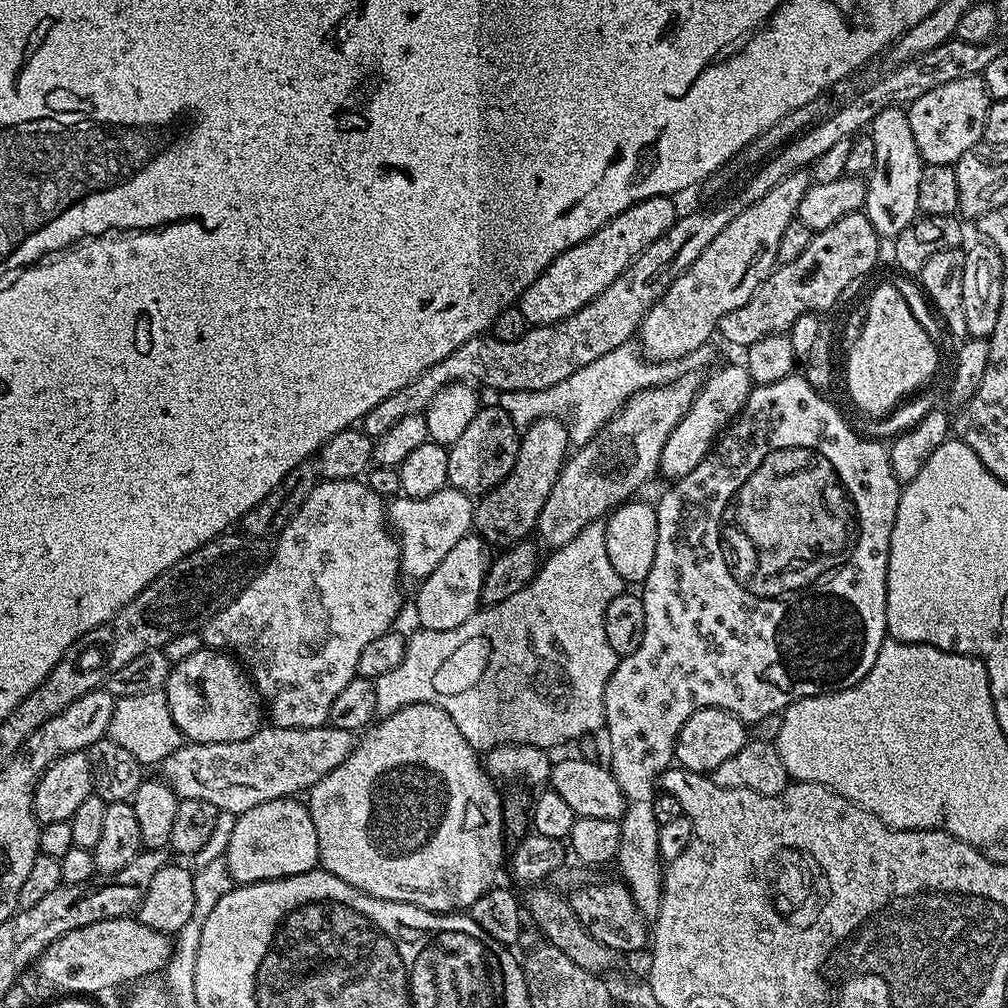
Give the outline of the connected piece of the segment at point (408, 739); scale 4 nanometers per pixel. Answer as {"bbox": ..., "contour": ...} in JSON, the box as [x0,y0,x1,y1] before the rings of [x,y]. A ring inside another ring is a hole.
{"bbox":[306,704,506,914],"contour":[[[407,704],[397,712],[389,712],[383,718],[377,719],[353,743],[349,756],[338,766],[334,766],[334,770],[330,770],[307,793],[306,803],[310,818],[314,818],[314,830],[318,830],[319,867],[374,898],[413,904],[422,910],[445,914],[456,914],[461,910],[471,909],[472,904],[478,902],[478,898],[482,898],[482,894],[486,894],[497,883],[496,875],[500,872],[500,863],[503,860],[505,863],[506,860],[502,796],[500,792],[496,793],[495,787],[497,788],[497,785],[485,772],[477,749],[472,748],[466,738],[462,738],[462,732],[458,730],[458,726],[454,726],[454,718],[450,718],[446,710],[436,704]]]}

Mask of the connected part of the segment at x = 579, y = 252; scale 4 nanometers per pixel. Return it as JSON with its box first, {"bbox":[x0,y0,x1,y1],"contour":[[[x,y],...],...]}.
{"bbox":[518,196,678,325],"contour":[[[655,196],[639,200],[634,206],[622,210],[622,214],[610,218],[610,222],[606,222],[606,226],[602,226],[594,234],[590,234],[590,238],[586,238],[582,242],[578,242],[578,246],[567,248],[562,254],[558,254],[554,258],[554,262],[550,262],[547,270],[534,282],[530,282],[528,289],[519,298],[518,307],[522,310],[524,317],[528,319],[529,325],[553,324],[582,310],[582,306],[586,306],[586,302],[598,298],[598,294],[602,294],[602,290],[606,290],[606,286],[610,286],[610,282],[614,282],[614,278],[618,278],[618,274],[622,274],[622,270],[626,270],[630,266],[630,262],[634,258],[638,258],[638,254],[642,254],[642,250],[646,250],[646,246],[650,246],[650,242],[662,238],[662,234],[666,234],[666,230],[670,230],[670,226],[674,226],[674,222],[678,219],[676,202],[671,196]]]}

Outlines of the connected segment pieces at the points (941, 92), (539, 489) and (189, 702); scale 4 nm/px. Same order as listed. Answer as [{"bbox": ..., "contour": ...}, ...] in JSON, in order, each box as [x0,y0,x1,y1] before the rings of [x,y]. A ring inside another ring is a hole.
[{"bbox":[907,75,989,165],"contour":[[[979,75],[958,78],[958,82],[946,82],[946,86],[938,86],[907,105],[910,131],[914,134],[921,160],[925,164],[955,165],[956,160],[966,154],[966,150],[984,140],[989,103],[987,87]]]},{"bbox":[472,416,569,546],"contour":[[[541,416],[523,429],[514,470],[510,470],[501,484],[475,501],[472,514],[475,531],[492,546],[511,546],[531,537],[542,514],[542,506],[546,506],[546,498],[550,498],[550,490],[554,490],[554,482],[563,470],[569,452],[568,430],[563,419]]]},{"bbox":[166,646,264,744],"contour":[[[201,646],[190,658],[172,665],[168,676],[166,695],[170,714],[178,726],[181,737],[194,744],[213,744],[214,742],[242,741],[262,726],[264,718],[263,701],[243,665],[225,651]]]}]

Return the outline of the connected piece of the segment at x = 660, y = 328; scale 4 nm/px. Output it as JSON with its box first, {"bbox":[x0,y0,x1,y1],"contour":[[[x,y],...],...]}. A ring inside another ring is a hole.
{"bbox":[638,170,809,362],"contour":[[[804,170],[782,178],[782,182],[774,186],[770,194],[758,198],[758,202],[754,202],[748,208],[741,208],[739,214],[726,226],[726,230],[722,230],[722,234],[718,234],[718,238],[714,238],[714,242],[710,242],[710,246],[706,246],[706,250],[702,250],[698,258],[694,258],[692,265],[669,286],[666,294],[662,294],[662,298],[640,323],[638,344],[649,360],[680,362],[683,356],[684,359],[691,357],[692,353],[709,343],[707,340],[711,338],[712,332],[714,336],[719,329],[720,320],[726,313],[738,310],[738,306],[742,306],[751,298],[754,290],[758,290],[760,283],[777,267],[778,242],[782,239],[786,226],[790,226],[790,222],[796,219],[798,202],[802,202],[809,183],[809,173]]]}

